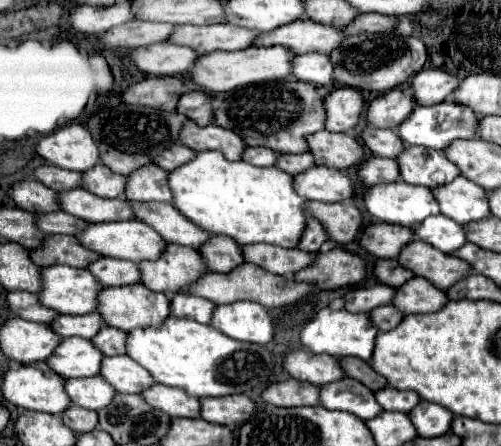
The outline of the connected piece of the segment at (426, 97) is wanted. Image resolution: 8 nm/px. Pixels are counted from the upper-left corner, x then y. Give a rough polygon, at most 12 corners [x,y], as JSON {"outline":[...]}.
{"outline":[[420,70],[410,82],[414,102],[444,102],[458,78]]}

